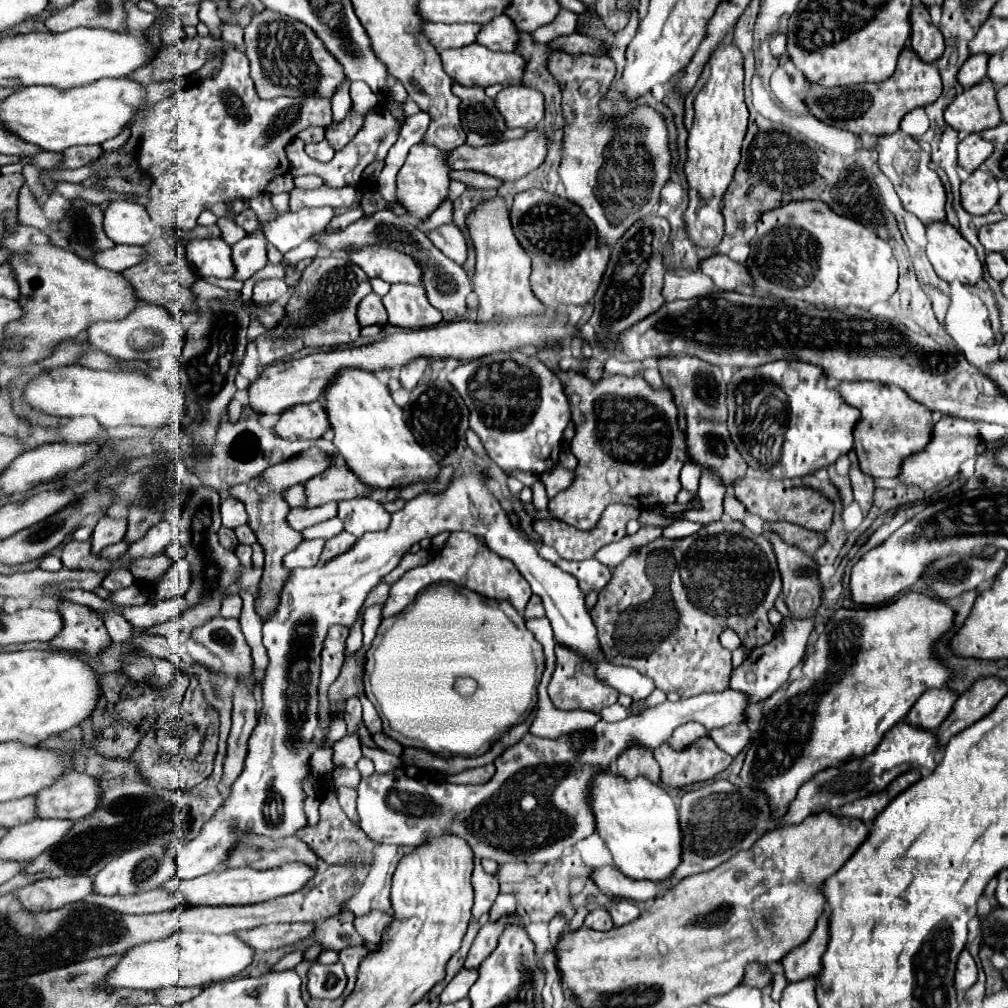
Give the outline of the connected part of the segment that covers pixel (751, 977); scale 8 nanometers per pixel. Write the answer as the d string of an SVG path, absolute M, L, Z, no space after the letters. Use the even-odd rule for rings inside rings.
M756 963L752 967L752 973L746 973L744 977L744 987L756 987L756 989L766 989L772 985L774 979L774 969L772 967L760 967L760 963Z

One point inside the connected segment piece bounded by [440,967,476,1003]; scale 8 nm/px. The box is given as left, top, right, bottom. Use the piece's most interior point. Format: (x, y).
(458, 988)

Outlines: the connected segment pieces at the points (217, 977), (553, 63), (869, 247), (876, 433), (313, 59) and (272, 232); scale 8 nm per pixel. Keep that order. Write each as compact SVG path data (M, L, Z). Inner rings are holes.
M176 933L168 939L150 941L128 949L120 963L106 975L104 983L112 989L162 989L162 987L204 987L212 981L224 981L240 975L252 961L254 949L244 945L236 935L210 935L210 933Z
M552 55L552 59L548 59L548 71L552 71L552 77L560 83L562 89L562 115L564 115L564 139L562 139L562 161L560 161L560 179L566 187L566 197L570 201L574 201L576 205L580 205L584 209L584 213L594 221L598 235L600 235L600 243L602 245L612 245L620 239L620 235L624 235L624 231L628 231L628 227L632 227L632 223L636 223L636 219L644 219L644 215L652 215L658 209L660 203L660 191L666 185L666 181L670 179L670 163L672 163L672 155L670 155L670 147L668 147L668 127L666 127L666 119L660 111L656 111L650 105L636 105L634 109L626 111L624 115L620 113L604 113L600 109L600 101L606 99L606 93L614 81L616 75L616 63L612 59L600 59L600 57L592 57L592 55Z
M792 201L788 205L764 211L756 223L756 237L750 241L746 267L752 275L754 293L770 293L778 299L804 299L826 307L862 307L888 301L898 287L898 263L892 249L862 223L834 213L824 201Z
M858 381L842 383L836 389L846 403L860 409L860 421L854 427L854 451L858 455L860 469L866 475L896 479L896 475L900 475L900 463L930 443L932 413L924 405L910 399L900 387L878 381Z
M264 9L264 13L256 13L252 23L244 29L244 43L246 57L250 59L250 77L254 79L256 91L262 99L308 95L332 99L346 79L340 63L324 49L314 31L286 15L278 15L268 9Z
M330 207L314 209L308 213L284 213L280 219L266 223L264 235L280 253L288 253L302 241L310 239L316 231L324 229L332 217L334 211Z

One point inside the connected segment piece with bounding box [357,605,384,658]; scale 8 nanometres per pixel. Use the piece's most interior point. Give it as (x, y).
(373, 615)

